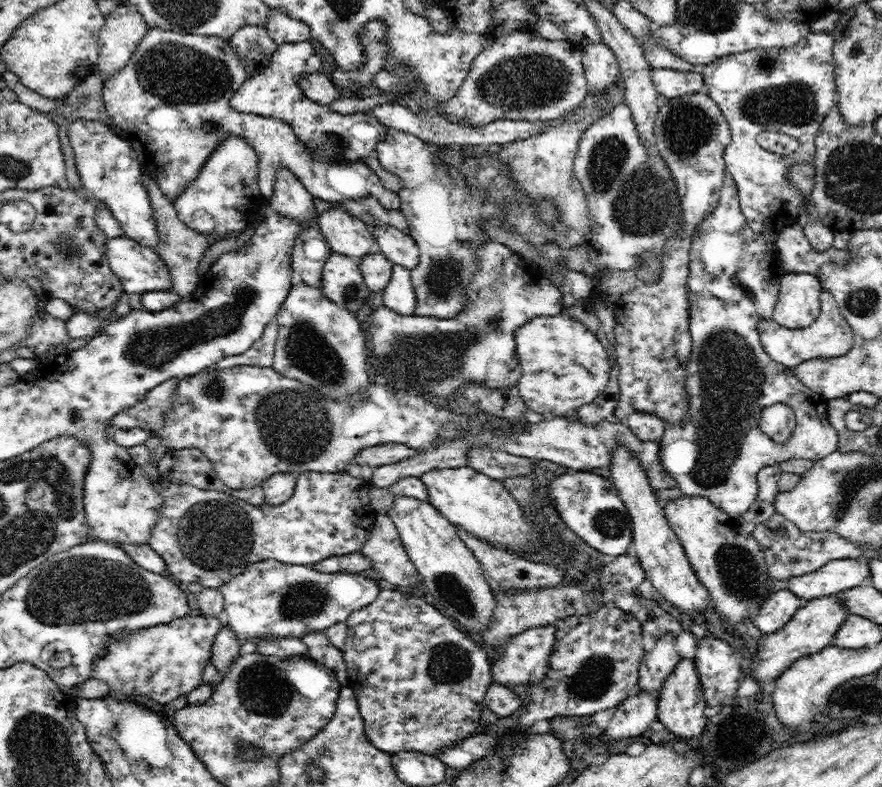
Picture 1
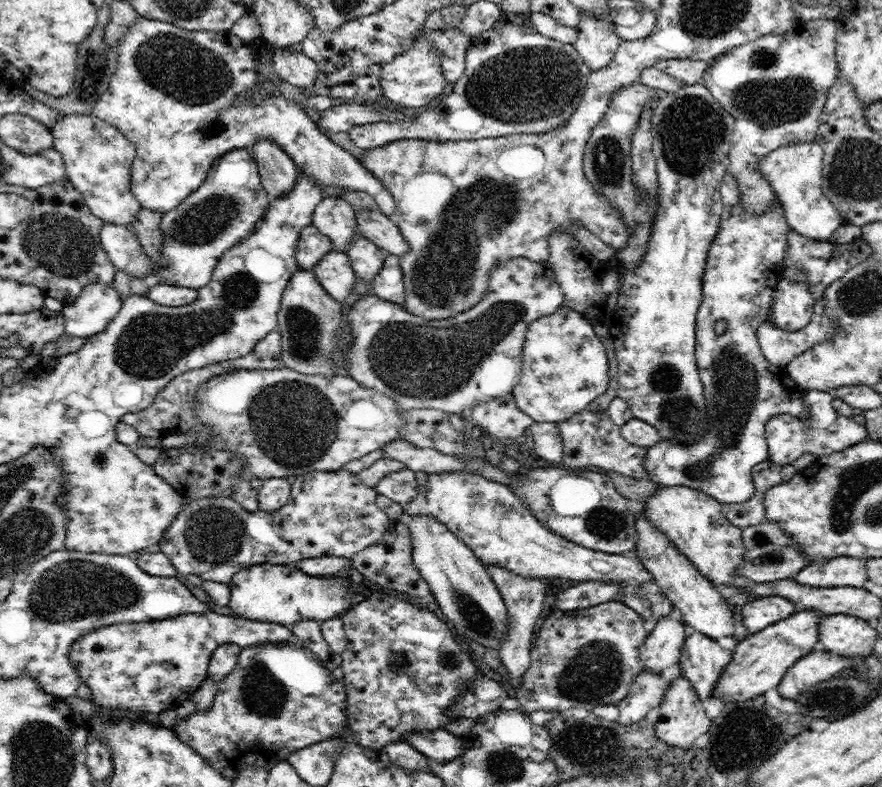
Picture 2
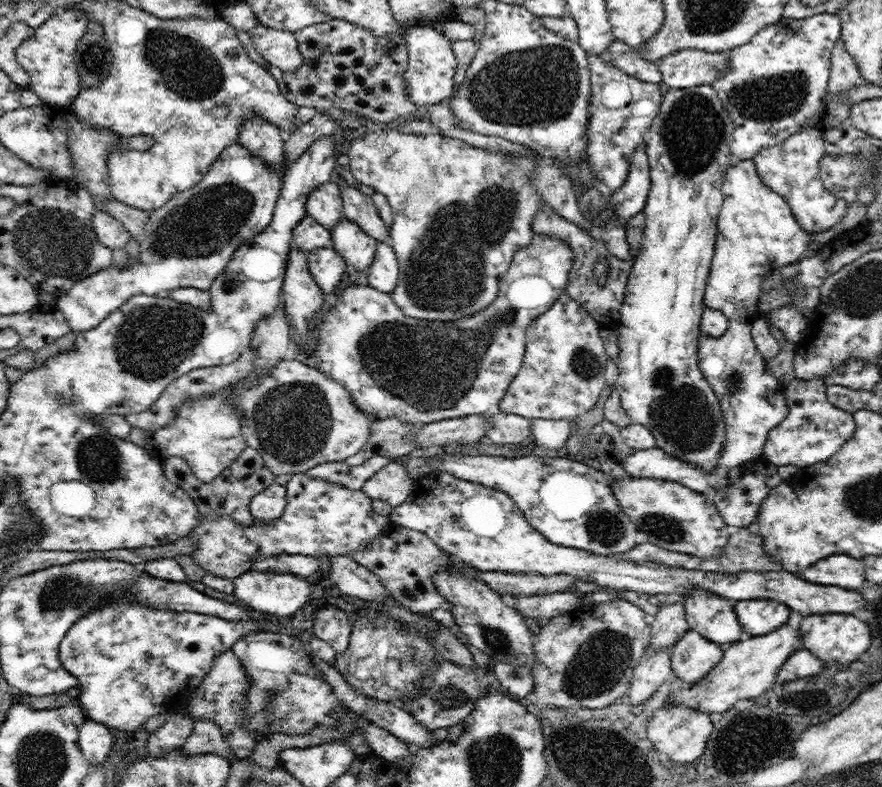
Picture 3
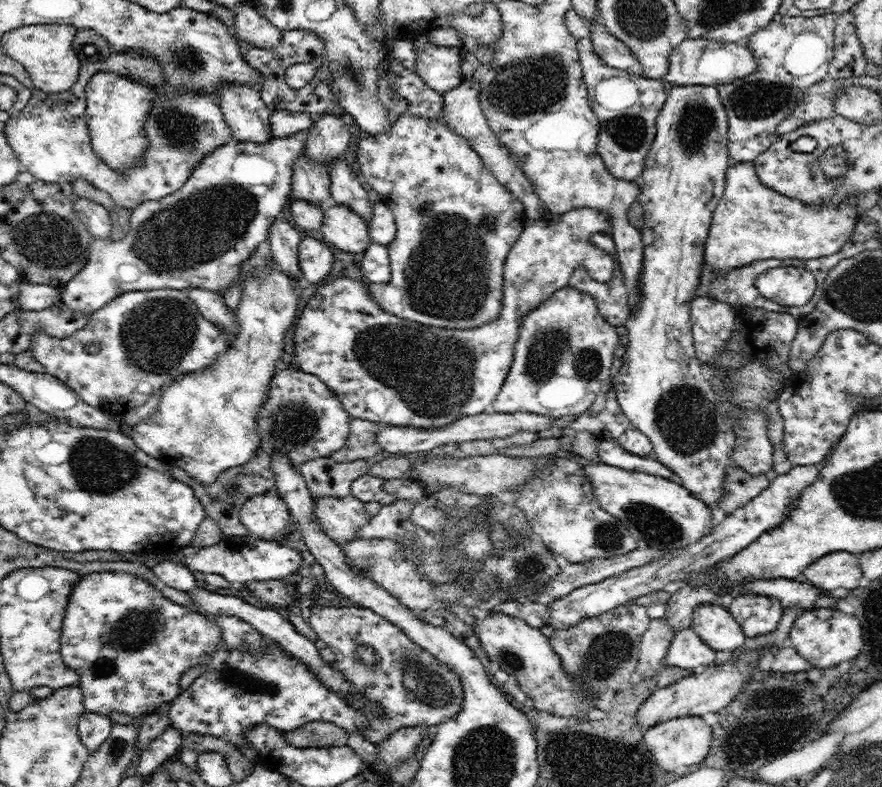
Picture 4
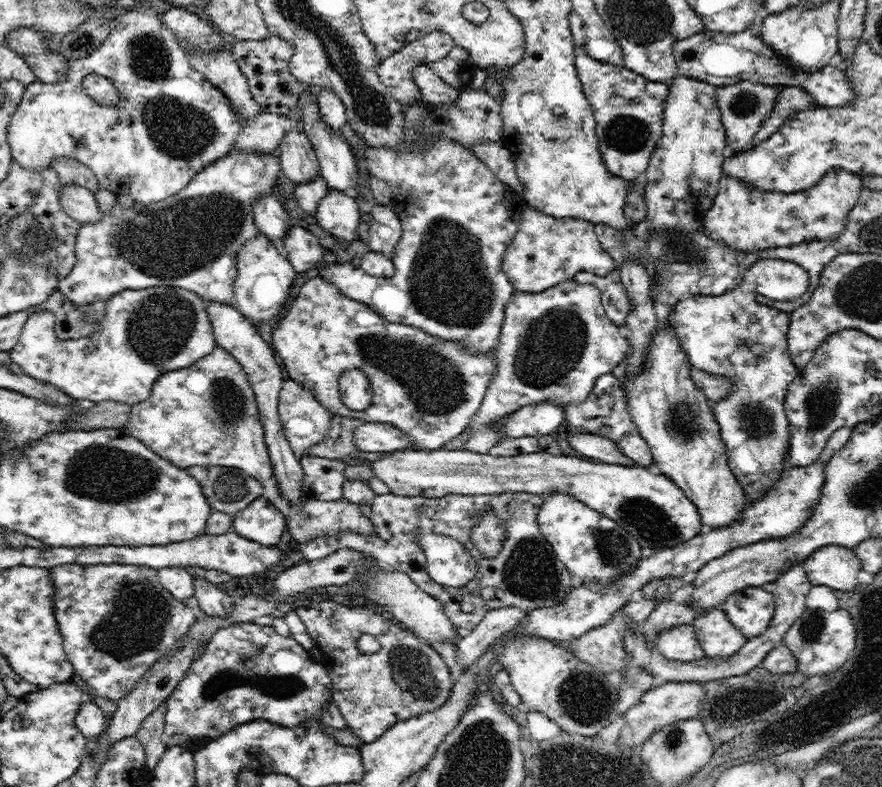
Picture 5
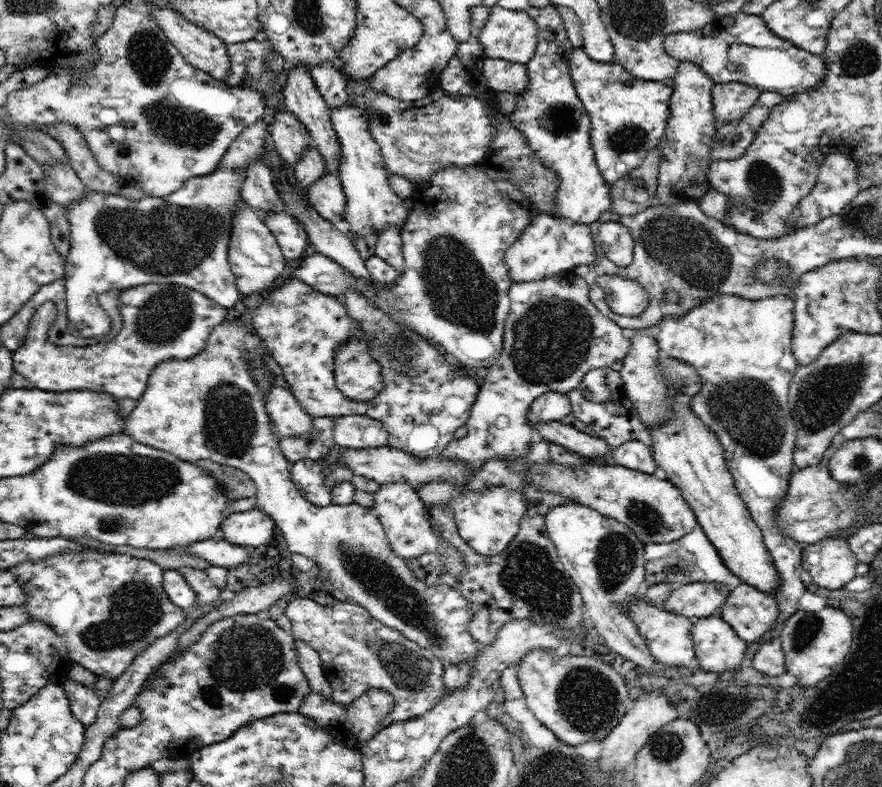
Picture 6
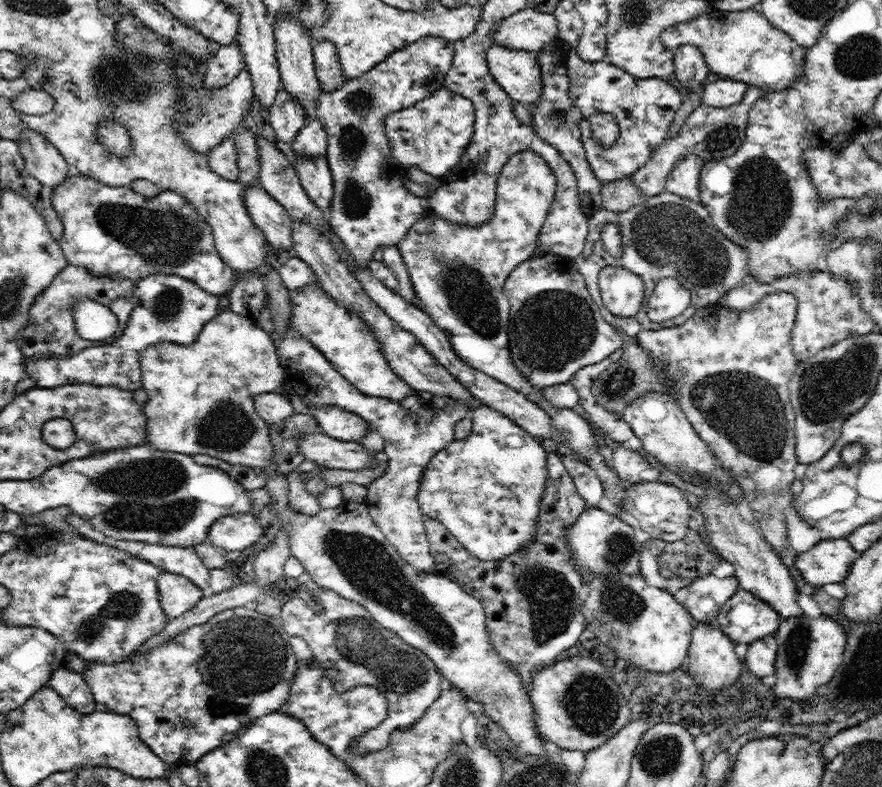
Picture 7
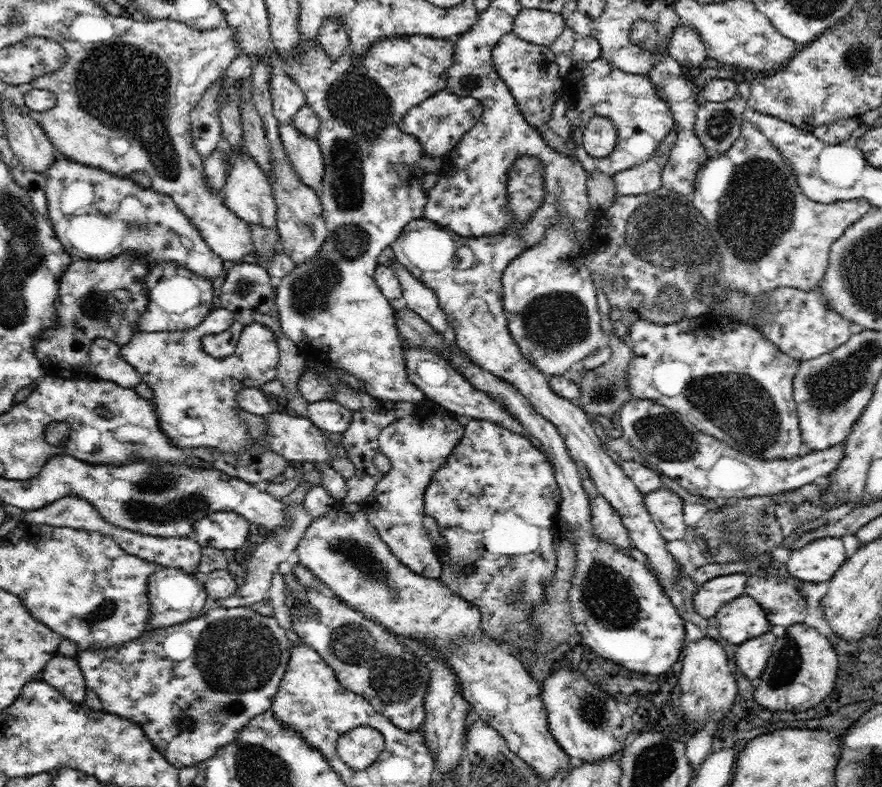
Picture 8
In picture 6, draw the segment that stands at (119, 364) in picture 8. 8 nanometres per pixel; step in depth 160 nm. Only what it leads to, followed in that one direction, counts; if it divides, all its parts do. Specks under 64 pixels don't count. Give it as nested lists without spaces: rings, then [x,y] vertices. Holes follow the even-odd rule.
[[[154,282],[119,291],[119,309],[123,325],[112,340],[88,347],[61,347],[48,339],[48,328],[53,320],[54,305],[46,301],[33,314],[23,345],[12,354],[15,372],[19,372],[26,380],[33,382],[38,389],[48,391],[93,390],[94,392],[108,392],[116,399],[133,398],[136,400],[144,394],[149,374],[156,364],[169,359],[190,359],[200,354],[214,326],[224,322],[227,310],[225,306],[187,286],[172,283],[159,285]]]

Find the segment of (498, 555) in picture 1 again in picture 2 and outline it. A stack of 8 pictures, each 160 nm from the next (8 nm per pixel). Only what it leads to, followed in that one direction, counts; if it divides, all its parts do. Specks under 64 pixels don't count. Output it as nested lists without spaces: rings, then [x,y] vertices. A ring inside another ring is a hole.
[[[500,566],[489,567],[492,570],[492,578],[496,589],[502,595],[502,599],[507,606],[508,628],[507,637],[499,648],[499,658],[503,662],[507,670],[506,680],[516,689],[522,682],[523,674],[528,670],[531,663],[530,651],[536,637],[537,627],[540,623],[540,612],[544,608],[544,600],[546,600],[547,589],[550,586],[549,581],[544,578],[523,578],[512,572],[501,568]]]

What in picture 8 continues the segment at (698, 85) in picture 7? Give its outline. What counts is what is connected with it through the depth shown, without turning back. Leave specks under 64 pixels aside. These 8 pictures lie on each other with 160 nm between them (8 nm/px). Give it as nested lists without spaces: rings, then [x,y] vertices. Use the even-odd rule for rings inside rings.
[[[681,22],[672,30],[672,38],[669,39],[669,55],[680,63],[680,66],[690,73],[692,68],[702,66],[706,60],[707,50],[700,35]]]

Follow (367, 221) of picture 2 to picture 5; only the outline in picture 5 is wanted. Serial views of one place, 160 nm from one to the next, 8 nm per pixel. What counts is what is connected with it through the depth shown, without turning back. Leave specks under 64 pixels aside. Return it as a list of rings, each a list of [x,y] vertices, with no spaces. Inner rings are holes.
[[[310,89],[308,92],[301,93],[294,115],[304,124],[304,132],[307,134],[319,159],[320,175],[327,182],[327,188],[342,192],[348,192],[348,188],[356,188],[358,186],[358,179],[356,179],[358,178],[358,168],[351,146],[345,141],[344,137],[332,132],[330,127],[322,123],[314,90]]]

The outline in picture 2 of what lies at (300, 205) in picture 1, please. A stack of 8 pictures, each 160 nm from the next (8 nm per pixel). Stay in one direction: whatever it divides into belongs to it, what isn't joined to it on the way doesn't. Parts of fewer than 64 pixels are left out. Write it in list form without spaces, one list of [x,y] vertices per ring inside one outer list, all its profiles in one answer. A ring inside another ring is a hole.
[[[268,138],[250,146],[248,156],[257,163],[261,185],[269,198],[284,196],[292,190],[298,178],[298,166]]]

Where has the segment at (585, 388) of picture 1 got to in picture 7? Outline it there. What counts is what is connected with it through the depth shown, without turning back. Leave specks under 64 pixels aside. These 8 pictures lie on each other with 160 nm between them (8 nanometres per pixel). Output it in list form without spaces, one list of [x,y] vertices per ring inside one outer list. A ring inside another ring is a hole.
[[[547,251],[544,256],[531,256],[528,260],[520,262],[506,279],[504,294],[511,306],[509,347],[512,352],[512,363],[534,388],[543,391],[546,386],[571,382],[576,371],[604,361],[618,348],[628,344],[629,336],[622,330],[617,332],[602,316],[574,261],[564,256]],[[478,405],[472,415],[473,429],[471,433],[464,439],[456,439],[448,446],[445,446],[442,451],[437,452],[432,460],[427,464],[426,470],[423,472],[422,480],[420,481],[417,501],[419,502],[421,511],[425,517],[442,523],[445,528],[452,533],[458,542],[468,550],[468,552],[476,556],[482,561],[500,561],[508,558],[508,555],[521,551],[527,547],[530,541],[535,541],[537,529],[537,516],[540,512],[540,501],[542,500],[543,492],[545,491],[545,482],[548,478],[547,471],[547,454],[544,447],[540,445],[539,438],[533,434],[526,432],[523,428],[516,425],[508,416],[490,408],[486,405]]]

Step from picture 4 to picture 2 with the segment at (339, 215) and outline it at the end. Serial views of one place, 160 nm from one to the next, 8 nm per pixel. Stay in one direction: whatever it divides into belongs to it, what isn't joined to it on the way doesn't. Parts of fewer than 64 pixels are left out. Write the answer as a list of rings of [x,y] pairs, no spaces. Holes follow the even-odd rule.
[[[361,233],[354,234],[352,244],[345,252],[352,263],[355,276],[364,280],[372,282],[376,274],[380,272],[380,268],[384,266],[386,252]]]

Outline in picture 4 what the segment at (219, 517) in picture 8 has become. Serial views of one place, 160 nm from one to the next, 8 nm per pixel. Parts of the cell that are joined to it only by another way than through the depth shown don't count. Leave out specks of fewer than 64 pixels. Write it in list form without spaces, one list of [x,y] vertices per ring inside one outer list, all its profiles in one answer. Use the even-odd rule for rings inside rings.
[[[276,486],[249,498],[242,505],[239,515],[249,534],[269,541],[282,542],[287,536],[287,526],[292,522],[290,509]]]

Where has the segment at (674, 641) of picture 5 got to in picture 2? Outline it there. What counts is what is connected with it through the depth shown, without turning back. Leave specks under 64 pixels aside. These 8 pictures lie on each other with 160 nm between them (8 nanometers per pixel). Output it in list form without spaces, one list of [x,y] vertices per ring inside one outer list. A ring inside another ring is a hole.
[[[695,631],[686,638],[678,658],[684,675],[701,700],[710,698],[716,682],[732,660],[732,651],[719,645],[719,640]]]

